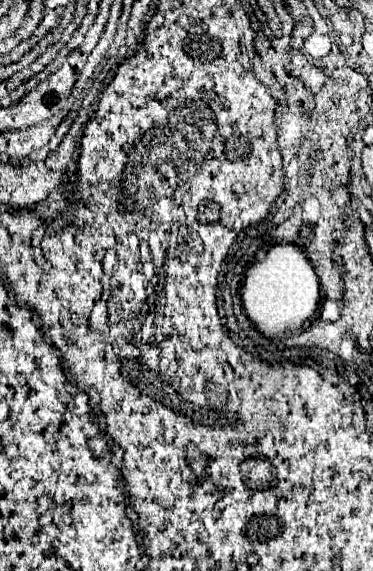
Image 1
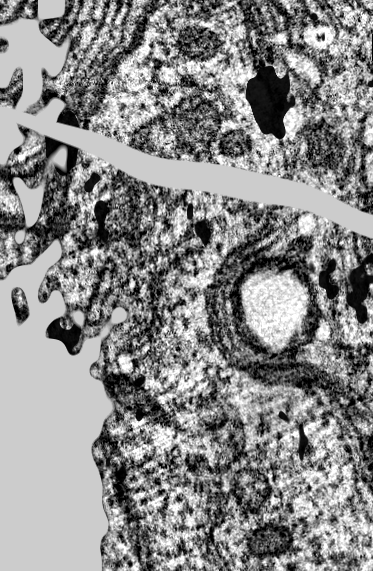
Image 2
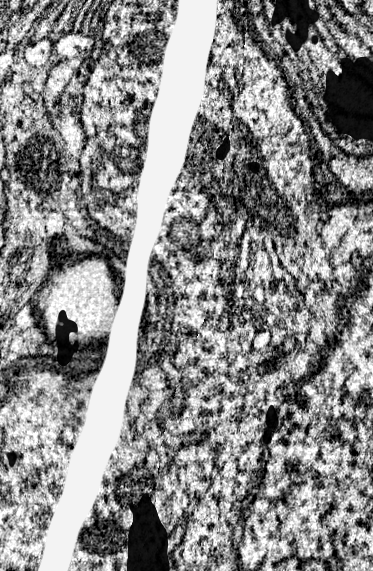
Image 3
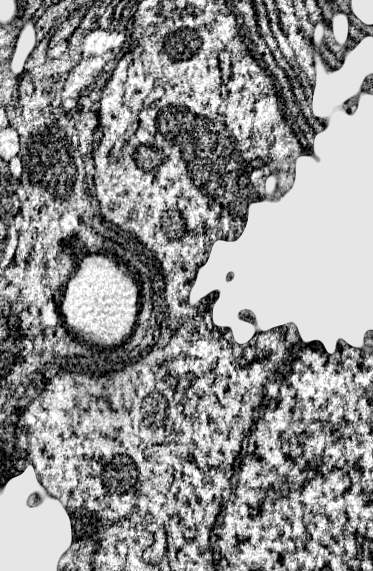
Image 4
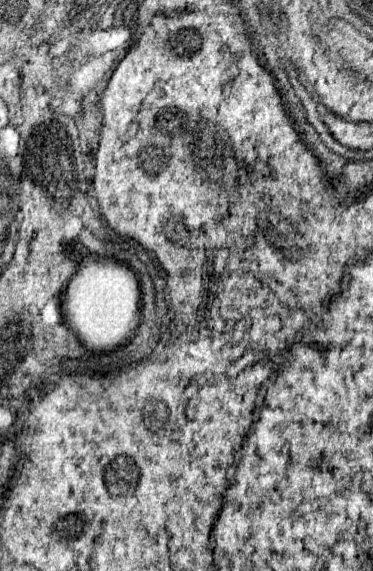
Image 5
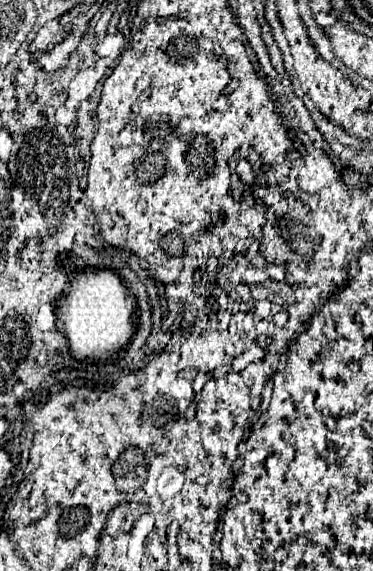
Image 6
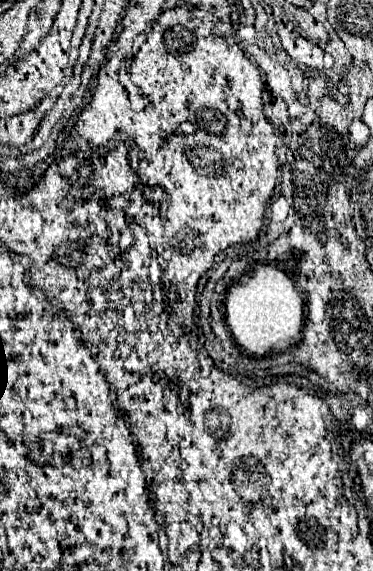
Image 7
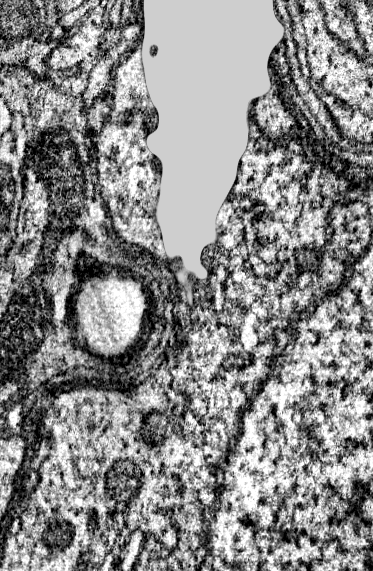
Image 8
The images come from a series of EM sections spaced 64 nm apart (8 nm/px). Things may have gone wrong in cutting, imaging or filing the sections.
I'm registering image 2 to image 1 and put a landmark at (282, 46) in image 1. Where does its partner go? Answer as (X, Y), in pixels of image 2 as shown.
(283, 42)

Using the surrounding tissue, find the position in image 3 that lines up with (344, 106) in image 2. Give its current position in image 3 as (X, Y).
(17, 123)

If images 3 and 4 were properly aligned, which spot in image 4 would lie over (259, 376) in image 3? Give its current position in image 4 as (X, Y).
(236, 379)

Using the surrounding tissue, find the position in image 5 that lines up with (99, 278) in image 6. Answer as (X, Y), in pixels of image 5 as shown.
(107, 270)

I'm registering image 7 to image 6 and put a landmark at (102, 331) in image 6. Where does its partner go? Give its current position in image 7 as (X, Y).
(262, 323)

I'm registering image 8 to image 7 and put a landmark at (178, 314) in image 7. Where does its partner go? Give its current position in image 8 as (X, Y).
(194, 314)

